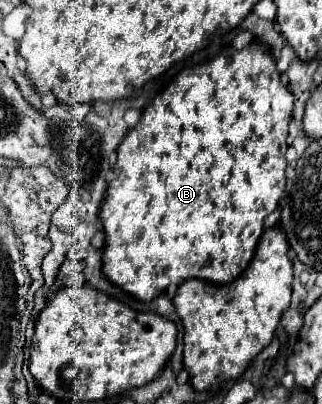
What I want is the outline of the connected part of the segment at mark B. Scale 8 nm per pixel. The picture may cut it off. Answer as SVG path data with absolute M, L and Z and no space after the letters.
M253 41L242 51L225 50L220 55L212 58L208 63L196 65L188 71L182 71L168 87L164 93L156 95L154 101L144 109L142 119L136 129L128 131L124 141L118 147L118 163L114 167L112 181L108 183L108 193L104 199L104 205L100 209L100 221L104 225L104 235L106 235L106 245L104 245L104 255L102 255L102 273L104 277L114 283L116 287L124 289L128 295L142 303L150 303L154 297L162 295L168 285L180 285L186 279L204 279L208 283L224 285L236 279L250 263L256 245L260 241L260 235L264 233L264 221L266 217L278 207L278 201L284 193L286 185L286 137L288 137L288 123L292 115L292 103L294 95L290 93L288 87L280 83L280 73L276 71L276 63L272 63L272 57L267 49L259 42Z

